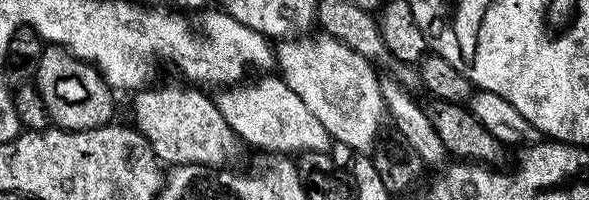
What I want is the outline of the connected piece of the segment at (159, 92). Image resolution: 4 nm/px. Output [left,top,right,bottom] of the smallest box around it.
[134,85,241,168]

